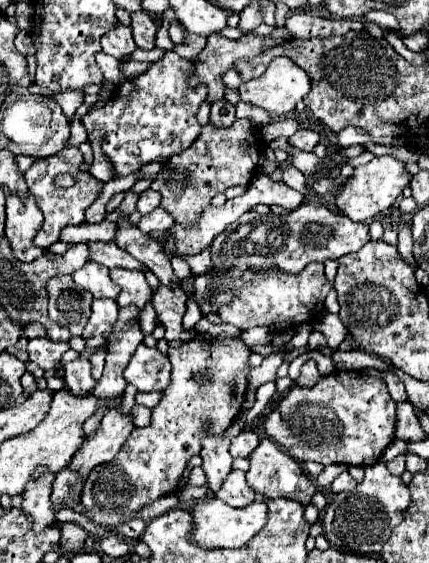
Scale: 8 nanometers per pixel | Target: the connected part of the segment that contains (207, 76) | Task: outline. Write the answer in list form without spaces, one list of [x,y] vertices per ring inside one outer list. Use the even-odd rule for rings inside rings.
[[[285,26],[273,28],[273,32],[267,34],[267,36],[259,36],[259,34],[253,34],[253,32],[251,32],[251,34],[245,34],[245,36],[237,38],[237,40],[229,40],[229,38],[225,38],[225,36],[221,36],[221,34],[211,34],[211,36],[207,38],[207,46],[205,46],[205,48],[199,52],[199,56],[195,58],[195,76],[193,76],[193,80],[189,82],[189,86],[197,86],[197,84],[203,82],[203,84],[209,86],[209,96],[207,96],[207,100],[209,100],[209,102],[221,100],[223,94],[225,94],[223,74],[225,74],[227,70],[231,70],[237,60],[255,58],[255,56],[259,56],[261,52],[265,52],[265,48],[279,46],[281,42],[285,42],[285,40],[289,40],[289,38],[291,38],[291,32],[289,32]]]

